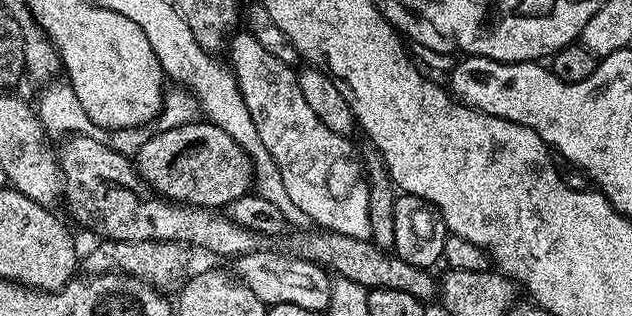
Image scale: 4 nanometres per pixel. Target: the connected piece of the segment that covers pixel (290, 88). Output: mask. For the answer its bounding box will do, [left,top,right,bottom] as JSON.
[227,35,369,239]

